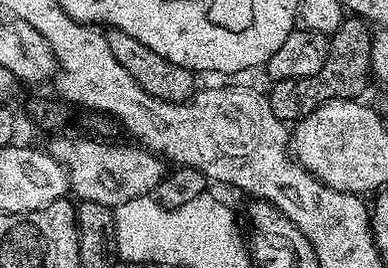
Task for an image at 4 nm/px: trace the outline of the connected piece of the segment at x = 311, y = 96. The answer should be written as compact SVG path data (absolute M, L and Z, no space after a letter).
M347 16L332 35L326 50L324 67L316 75L300 79L280 79L268 89L272 115L287 123L297 123L306 118L316 107L332 99L358 99L366 89L366 80L371 80L370 39L372 29L360 17Z

